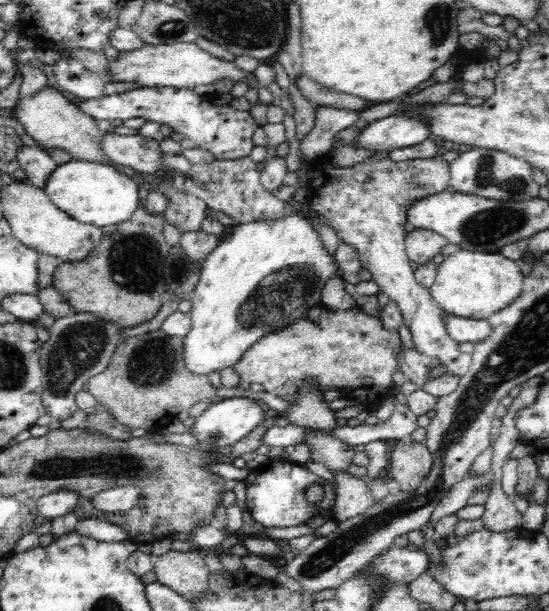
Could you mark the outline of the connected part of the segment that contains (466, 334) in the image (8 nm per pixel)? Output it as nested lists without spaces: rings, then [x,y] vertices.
[[[443,313],[448,335],[458,343],[484,341],[489,335],[489,323],[486,319],[466,319]]]

